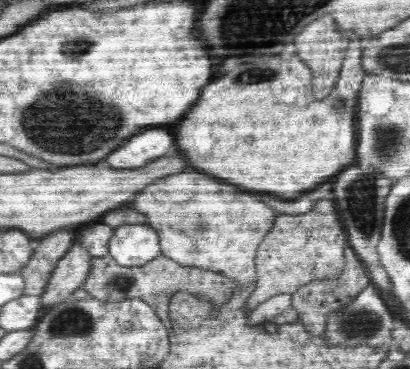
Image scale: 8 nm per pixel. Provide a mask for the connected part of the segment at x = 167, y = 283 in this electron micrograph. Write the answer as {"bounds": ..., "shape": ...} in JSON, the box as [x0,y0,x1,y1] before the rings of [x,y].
{"bounds":[81,255,235,331],"shape":[[[111,255],[97,257],[91,263],[91,269],[81,288],[89,293],[89,297],[105,302],[115,302],[124,299],[140,299],[148,303],[153,311],[161,318],[166,329],[169,331],[172,323],[168,317],[168,305],[171,297],[177,291],[186,291],[199,299],[209,301],[213,309],[218,309],[228,300],[232,289],[235,287],[232,279],[214,271],[200,268],[183,266],[173,259],[159,255],[153,262],[145,266],[127,267],[117,264]]]}

